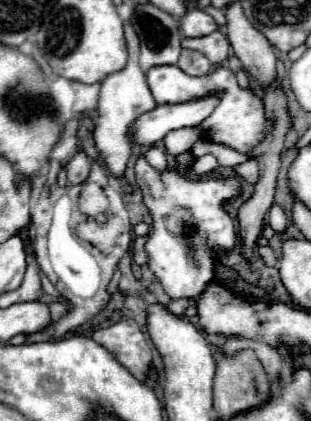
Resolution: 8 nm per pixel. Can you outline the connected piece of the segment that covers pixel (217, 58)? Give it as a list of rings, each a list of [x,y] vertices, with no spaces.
[[[214,31],[214,33],[210,33],[210,35],[198,37],[198,39],[188,39],[188,37],[184,37],[184,39],[182,39],[182,47],[200,51],[200,53],[206,55],[206,59],[210,59],[210,63],[214,63],[214,65],[220,65],[224,59],[228,59],[228,51],[230,51],[228,39],[226,39],[220,31]]]

